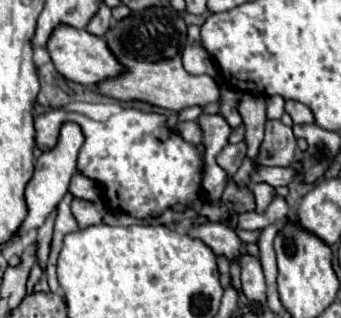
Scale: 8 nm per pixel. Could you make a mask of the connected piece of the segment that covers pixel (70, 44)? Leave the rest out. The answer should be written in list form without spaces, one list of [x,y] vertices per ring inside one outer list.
[[[59,25],[59,27],[53,29],[53,33],[47,41],[47,53],[51,55],[51,61],[53,61],[55,69],[63,77],[67,77],[75,83],[81,83],[81,85],[95,85],[95,83],[99,83],[107,77],[119,75],[119,71],[123,69],[119,65],[119,61],[111,55],[103,37],[91,35],[85,29],[75,29],[71,25]]]

